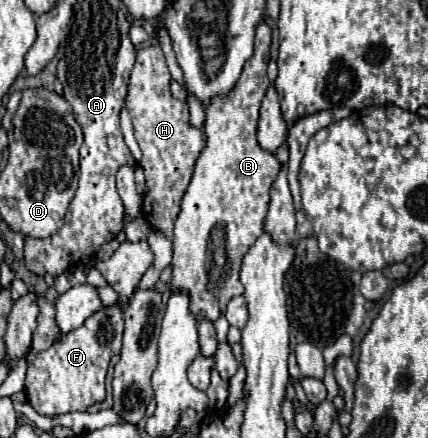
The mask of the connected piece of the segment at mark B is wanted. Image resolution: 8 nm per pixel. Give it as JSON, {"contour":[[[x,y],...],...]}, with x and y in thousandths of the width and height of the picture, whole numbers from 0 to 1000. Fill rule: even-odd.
{"contour":[[[605,50],[596,73],[596,119],[572,142],[558,187],[540,201],[530,224],[502,224],[493,242],[479,242],[479,338],[470,342],[456,393],[442,429],[432,434],[423,484],[409,507],[404,534],[404,635],[400,658],[428,658],[446,676],[446,712],[460,726],[507,731],[516,708],[544,676],[568,671],[568,653],[558,644],[558,612],[572,575],[591,562],[591,553],[614,530],[614,502],[624,493],[629,470],[629,434],[638,411],[652,397],[652,365],[643,352],[624,352],[600,324],[600,279],[605,279],[605,242],[619,219],[624,196],[633,192],[624,178],[624,142],[629,142],[629,105],[633,105],[633,64],[619,50]]]}

